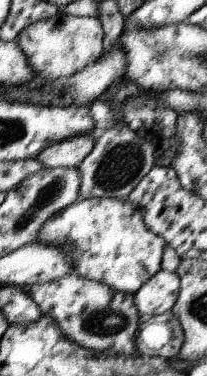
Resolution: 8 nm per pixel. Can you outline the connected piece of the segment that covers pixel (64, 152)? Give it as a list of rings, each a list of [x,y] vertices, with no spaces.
[[[86,135],[74,137],[49,144],[36,155],[35,159],[45,169],[77,167],[91,151],[94,143],[91,137]]]

